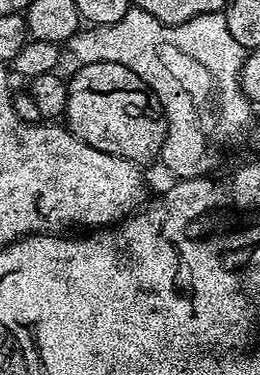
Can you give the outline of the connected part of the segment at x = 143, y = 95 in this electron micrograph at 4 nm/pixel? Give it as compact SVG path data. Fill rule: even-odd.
M118 62L82 64L75 70L77 72L68 80L63 115L68 131L94 146L94 150L102 150L102 154L114 154L141 166L147 165L147 160L155 161L168 133L168 120L146 82L142 82L134 70L118 66Z

